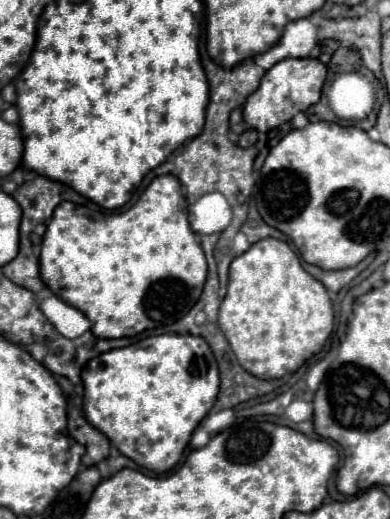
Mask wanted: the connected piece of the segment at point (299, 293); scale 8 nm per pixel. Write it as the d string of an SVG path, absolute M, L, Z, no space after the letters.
M268 237L230 263L230 283L218 325L248 373L276 379L296 371L324 347L334 327L334 309L326 287L300 265L290 245Z

